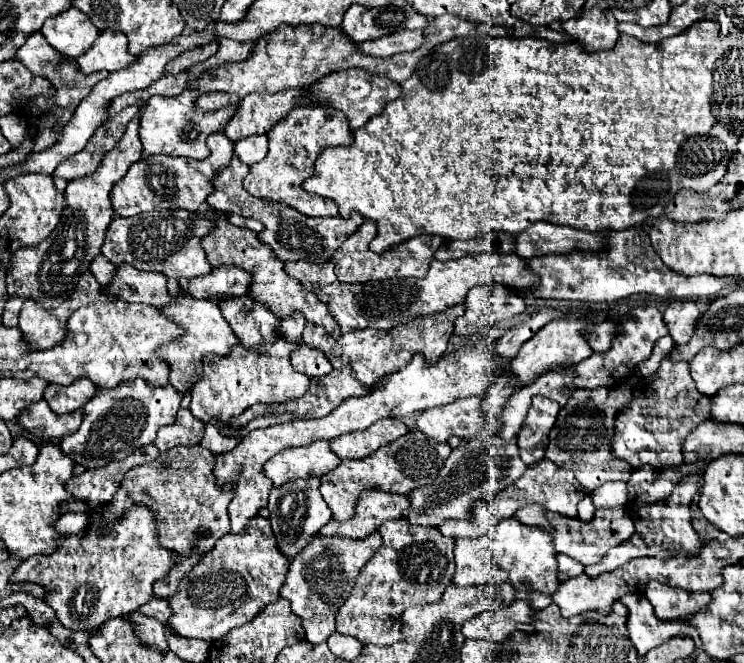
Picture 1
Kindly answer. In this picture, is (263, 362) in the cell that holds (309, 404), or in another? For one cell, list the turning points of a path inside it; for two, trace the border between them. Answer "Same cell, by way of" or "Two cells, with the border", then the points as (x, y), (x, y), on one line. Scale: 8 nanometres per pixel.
Two cells, with the border (244, 427), (231, 426), (231, 420), (257, 404), (269, 406), (269, 404), (287, 403), (303, 397), (309, 389), (311, 378)

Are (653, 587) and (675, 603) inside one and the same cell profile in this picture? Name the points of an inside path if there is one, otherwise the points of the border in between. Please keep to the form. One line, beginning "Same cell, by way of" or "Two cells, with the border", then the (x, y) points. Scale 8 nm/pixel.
Same cell, by way of (666, 594)

